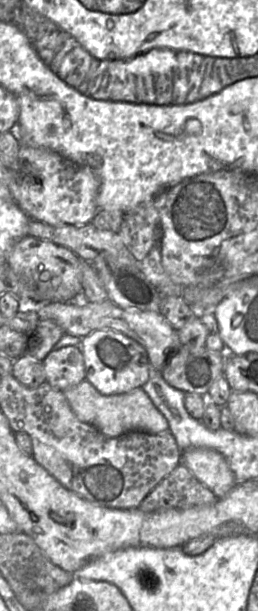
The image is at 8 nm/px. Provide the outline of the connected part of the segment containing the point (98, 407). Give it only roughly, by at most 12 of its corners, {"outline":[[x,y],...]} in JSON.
{"outline":[[142,388],[63,390],[77,418],[114,438],[169,430]]}

